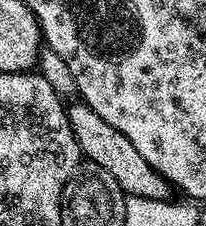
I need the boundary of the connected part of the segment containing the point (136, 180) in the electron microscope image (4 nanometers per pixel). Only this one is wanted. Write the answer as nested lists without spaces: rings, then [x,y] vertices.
[[[83,103],[69,104],[67,111],[70,131],[74,131],[74,139],[81,154],[87,160],[98,163],[98,167],[103,167],[118,182],[118,187],[124,194],[159,201],[169,200],[173,196],[174,186],[161,173],[154,171],[146,163],[146,159],[142,159],[142,155],[134,148],[134,143],[130,143],[130,139],[126,139],[126,135],[122,135],[118,127],[110,127],[110,123],[106,123],[106,119],[98,115],[98,111]]]

